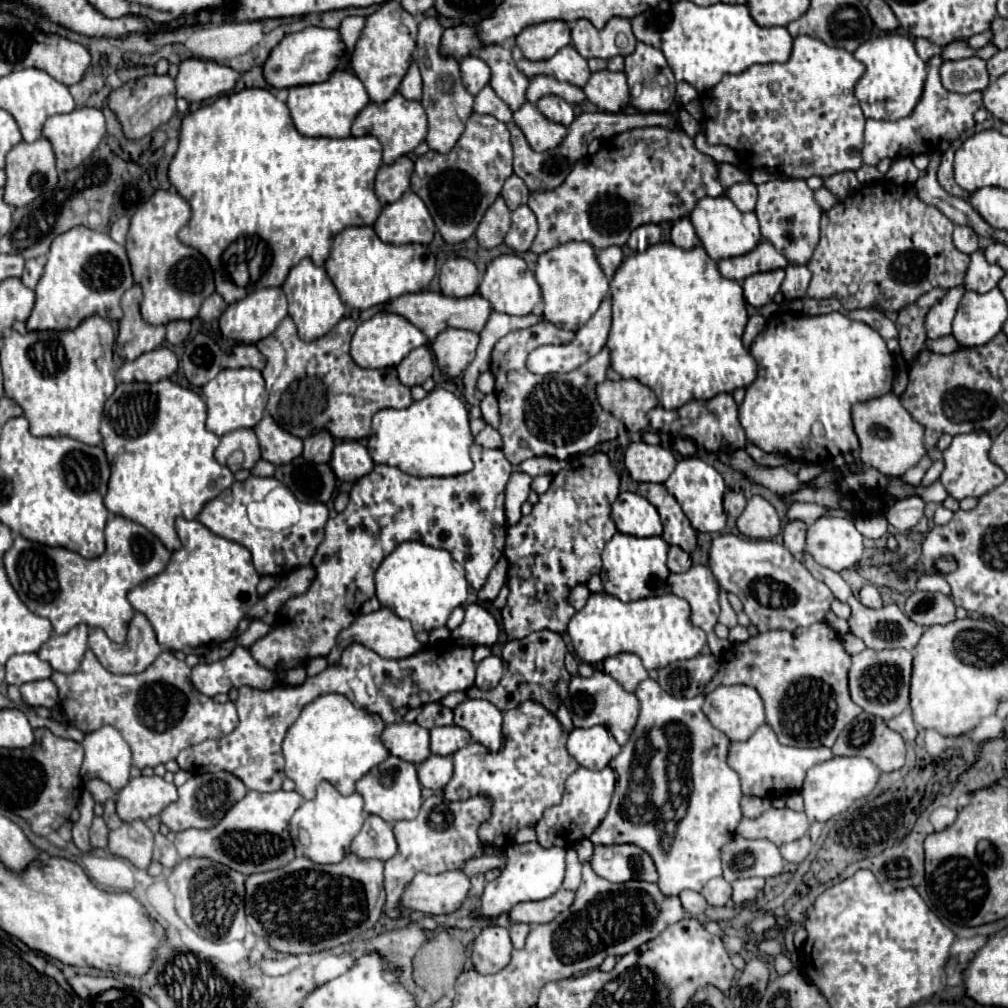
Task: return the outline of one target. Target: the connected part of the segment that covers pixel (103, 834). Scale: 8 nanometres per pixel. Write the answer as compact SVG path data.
M94 817L92 829L90 829L90 843L92 847L98 847L98 849L106 849L108 845L108 827L102 817Z

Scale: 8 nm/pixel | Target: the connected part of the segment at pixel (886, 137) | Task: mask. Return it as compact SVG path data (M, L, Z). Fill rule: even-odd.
M934 55L928 59L928 77L924 81L924 97L920 97L916 109L904 117L904 119L898 119L898 121L876 121L876 119L868 119L866 121L866 131L864 131L864 149L862 149L862 161L866 165L876 165L880 159L884 157L892 157L892 159L898 159L898 157L914 157L914 155L922 155L924 151L926 153L932 153L940 141L956 141L960 139L960 135L968 129L974 129L974 113L982 107L982 93L968 93L968 95L958 95L958 93L950 93L942 87L940 83L940 65L942 65L942 57L940 55Z

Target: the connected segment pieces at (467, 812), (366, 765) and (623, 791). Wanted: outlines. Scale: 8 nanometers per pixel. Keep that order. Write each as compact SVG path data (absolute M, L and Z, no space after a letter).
M432 795L432 797L428 797L422 803L422 809L420 809L416 819L394 823L394 835L396 835L396 841L398 841L398 853L384 863L384 879L386 879L384 885L386 885L386 895L388 895L386 913L390 917L396 917L400 895L402 895L404 887L412 881L412 877L416 873L420 873L420 871L424 871L424 873L444 873L444 871L450 871L450 869L460 869L464 861L472 859L478 853L478 849L480 849L478 827L490 815L490 807L492 807L492 803L486 797L472 797L468 801L452 803L452 801L446 801L440 795Z
M328 693L318 697L302 709L298 721L286 733L282 743L286 777L296 783L296 791L304 799L316 795L320 781L330 781L342 795L352 795L356 781L390 755L380 741L384 727L384 721L376 713L354 707L344 695Z
M646 679L638 685L636 697L640 701L638 723L622 751L610 761L610 767L618 773L616 793L604 821L596 827L590 841L594 845L632 843L644 849L654 859L658 887L664 895L678 895L684 889L702 891L710 879L722 875L720 847L734 837L734 831L742 819L740 777L728 765L730 739L712 727L702 713L702 695L692 699L676 699L664 693L654 679Z

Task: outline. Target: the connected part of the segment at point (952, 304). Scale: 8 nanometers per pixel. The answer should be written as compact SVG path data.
M964 285L948 289L948 293L928 311L926 329L928 329L930 339L938 339L938 337L944 337L944 335L952 333L952 319L956 315L958 303L960 303L964 293L966 293Z

